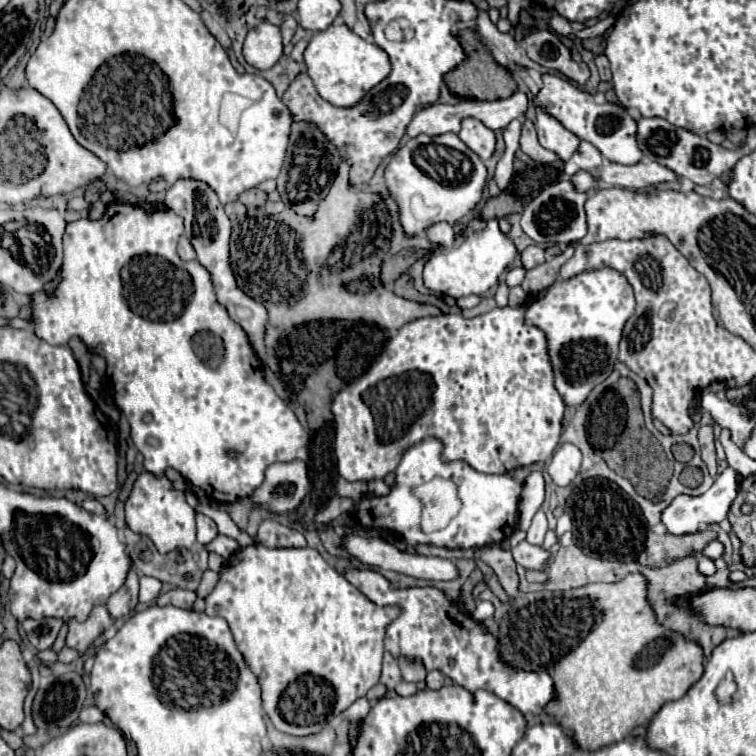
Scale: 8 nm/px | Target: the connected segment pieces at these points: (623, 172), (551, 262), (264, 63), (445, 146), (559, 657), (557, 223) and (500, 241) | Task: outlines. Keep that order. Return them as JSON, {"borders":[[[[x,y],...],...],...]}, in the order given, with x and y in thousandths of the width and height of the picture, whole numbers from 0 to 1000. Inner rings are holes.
{"borders":[[[[849,213],[841,218],[807,216],[802,221],[794,221],[788,234],[791,239],[799,239],[804,245],[817,245],[839,253],[849,253],[860,245],[897,237],[892,226],[886,226],[884,221],[873,221],[873,216],[862,216],[862,213]]],[[[738,337],[728,340],[725,345],[720,345],[717,351],[696,358],[696,369],[690,374],[690,382],[696,388],[714,388],[720,382],[725,382],[733,372],[738,369]]],[[[347,28],[339,38],[328,41],[320,62],[320,73],[328,86],[341,94],[357,91],[373,75],[370,38],[354,28]]],[[[601,176],[542,184],[519,205],[508,224],[511,247],[526,269],[526,290],[537,313],[550,313],[579,292],[608,295],[638,266],[643,234],[646,226],[638,210]]],[[[831,761],[825,769],[820,771],[778,771],[772,776],[765,776],[765,779],[754,779],[754,782],[709,782],[709,784],[685,784],[680,790],[680,798],[675,803],[675,808],[659,821],[659,837],[653,840],[656,848],[659,848],[659,864],[661,864],[661,872],[675,880],[675,882],[683,882],[683,885],[693,885],[693,888],[712,888],[712,885],[722,885],[725,893],[733,898],[733,911],[735,911],[735,925],[730,925],[722,935],[720,935],[720,943],[733,948],[735,956],[743,962],[743,964],[754,964],[757,967],[757,980],[762,988],[772,991],[772,993],[788,993],[794,988],[802,988],[802,985],[810,985],[810,983],[817,983],[820,978],[831,975],[841,962],[847,959],[854,959],[870,940],[878,930],[884,927],[894,927],[899,925],[926,896],[929,896],[929,877],[931,877],[931,866],[929,866],[929,858],[918,851],[918,848],[910,848],[905,845],[902,840],[897,837],[889,837],[884,832],[878,832],[876,827],[868,824],[868,813],[862,808],[862,803],[857,800],[854,795],[854,769],[849,761]]],[[[743,237],[720,253],[709,263],[704,263],[693,279],[690,279],[690,303],[698,313],[704,313],[712,324],[728,327],[728,324],[749,324],[754,319],[770,316],[775,311],[775,282],[772,282],[772,266],[775,255],[765,255],[751,237]]],[[[648,290],[646,300],[632,308],[619,308],[601,329],[574,335],[561,351],[561,380],[577,388],[608,396],[619,390],[638,390],[648,380],[659,377],[661,366],[672,358],[672,351],[683,340],[683,327],[672,311],[659,300],[659,290]]]]}

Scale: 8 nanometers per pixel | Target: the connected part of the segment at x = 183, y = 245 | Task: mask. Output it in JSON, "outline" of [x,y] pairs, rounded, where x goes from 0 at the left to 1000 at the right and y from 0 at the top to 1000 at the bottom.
{"outline":[[[241,311],[238,313],[238,321],[235,321],[235,337],[243,343],[243,345],[251,345],[251,343],[259,343],[259,335],[257,335],[257,327],[254,321]]]}

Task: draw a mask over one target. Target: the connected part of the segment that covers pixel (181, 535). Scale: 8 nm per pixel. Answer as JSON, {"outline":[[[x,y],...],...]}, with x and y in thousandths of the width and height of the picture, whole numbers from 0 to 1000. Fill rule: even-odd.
{"outline":[[[188,623],[164,665],[167,671],[167,692],[177,705],[193,708],[206,718],[212,731],[222,731],[230,726],[254,726],[259,721],[259,676],[246,665],[241,649],[233,649],[220,628],[201,628]]]}

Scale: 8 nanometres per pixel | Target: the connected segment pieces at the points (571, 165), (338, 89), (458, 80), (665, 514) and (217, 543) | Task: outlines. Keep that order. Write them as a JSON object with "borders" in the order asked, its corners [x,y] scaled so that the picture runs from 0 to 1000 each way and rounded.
{"borders":[[[[770,187],[765,200],[757,205],[757,210],[749,216],[749,231],[759,231],[762,226],[786,226],[788,221],[794,221],[796,216],[796,205],[794,200],[778,189],[778,187]]],[[[455,30],[437,33],[429,41],[415,41],[402,67],[402,81],[407,89],[407,99],[423,128],[447,142],[474,136],[487,123],[487,118],[481,118],[484,112],[500,112],[516,97],[513,73],[495,57],[487,57],[479,49],[474,49]]],[[[619,38],[616,41],[603,41],[603,49],[606,49],[606,54],[608,54],[614,70],[616,70],[616,78],[606,89],[601,89],[598,94],[593,94],[587,99],[587,107],[595,118],[595,123],[603,126],[603,128],[611,128],[611,131],[632,131],[632,134],[653,134],[653,131],[675,128],[683,120],[683,107],[677,104],[677,99],[659,89],[653,75],[624,46],[624,41],[619,41]]],[[[960,620],[958,626],[952,626],[952,631],[944,636],[944,642],[918,657],[918,655],[897,655],[878,676],[876,676],[876,694],[881,697],[884,705],[889,708],[905,708],[905,705],[921,705],[929,694],[950,694],[960,687],[963,673],[968,668],[968,663],[974,660],[974,649],[976,649],[976,626],[971,620]]],[[[286,708],[278,718],[272,718],[272,721],[270,721],[270,726],[283,729],[283,731],[294,734],[296,739],[302,739],[307,731],[312,731],[312,729],[317,726],[317,721],[315,721],[315,716],[312,716],[312,713],[307,713],[307,710],[299,710],[299,708]]]]}

